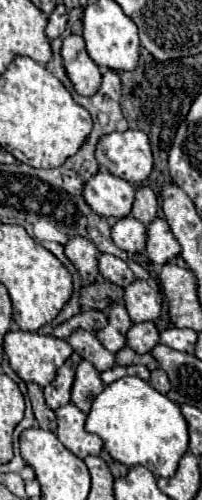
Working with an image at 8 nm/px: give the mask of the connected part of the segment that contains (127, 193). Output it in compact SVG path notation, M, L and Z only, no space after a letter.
M99 172L85 184L87 204L103 218L125 218L131 214L137 188L127 180L113 176L111 172Z

